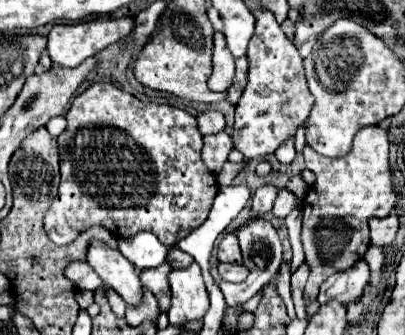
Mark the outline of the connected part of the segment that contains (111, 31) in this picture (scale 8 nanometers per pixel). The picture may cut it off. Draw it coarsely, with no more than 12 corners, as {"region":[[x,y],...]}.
{"region":[[132,18],[58,24],[54,64],[76,68],[132,32]]}

